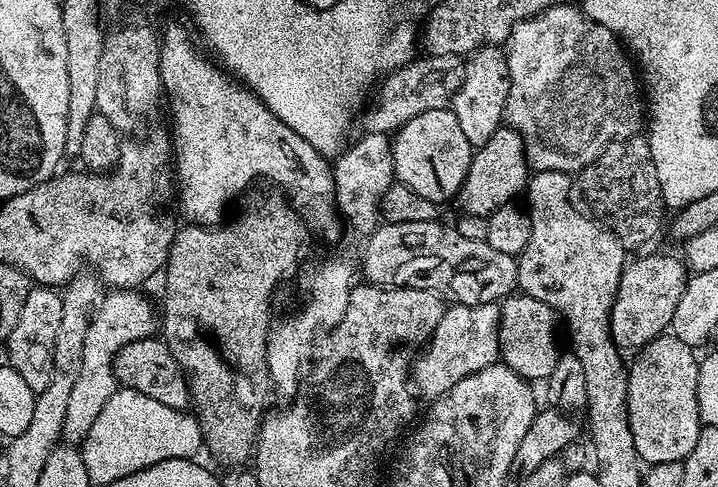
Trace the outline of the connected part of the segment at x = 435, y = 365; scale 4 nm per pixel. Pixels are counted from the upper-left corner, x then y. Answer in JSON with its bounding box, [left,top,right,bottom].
[410,304,500,401]

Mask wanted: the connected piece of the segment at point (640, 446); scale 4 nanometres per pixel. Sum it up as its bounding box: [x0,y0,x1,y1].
[628,334,701,466]

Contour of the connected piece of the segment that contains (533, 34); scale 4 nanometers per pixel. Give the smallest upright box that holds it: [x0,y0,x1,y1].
[504,2,646,174]

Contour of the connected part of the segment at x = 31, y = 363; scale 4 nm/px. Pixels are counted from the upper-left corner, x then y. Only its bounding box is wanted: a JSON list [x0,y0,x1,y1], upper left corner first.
[7,286,62,394]

